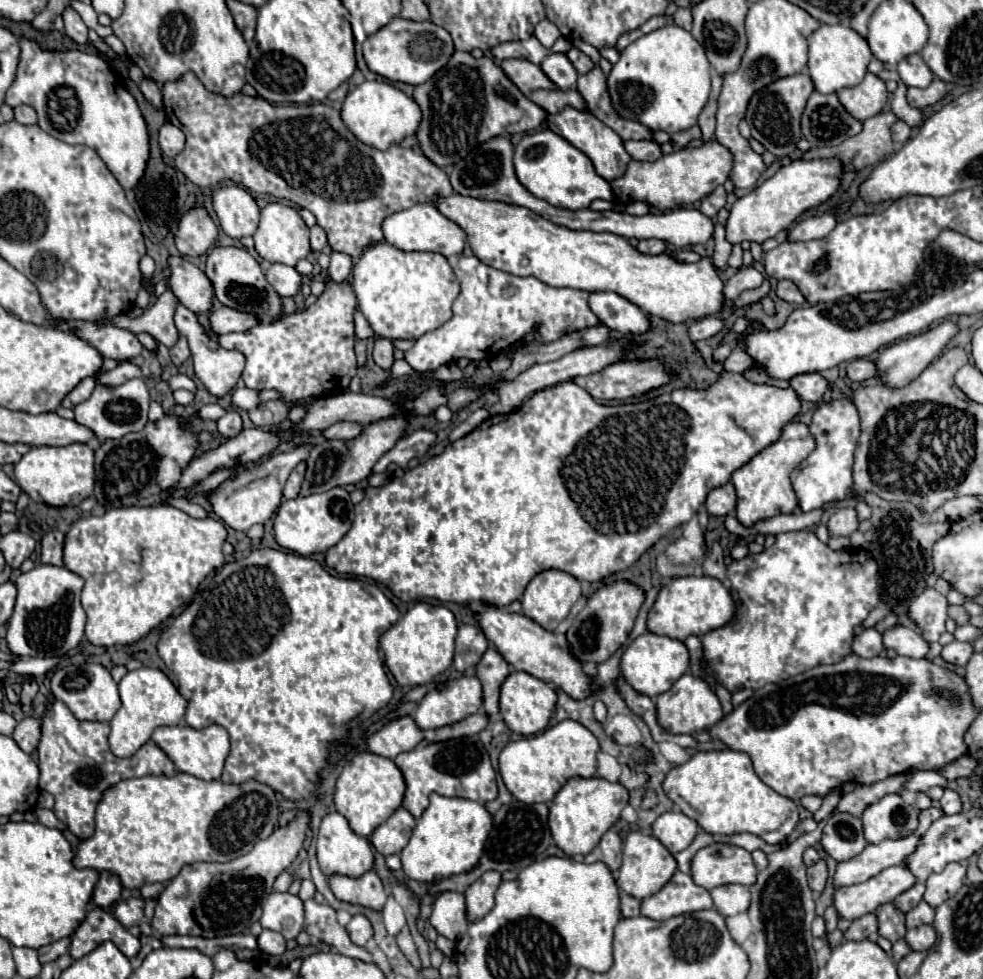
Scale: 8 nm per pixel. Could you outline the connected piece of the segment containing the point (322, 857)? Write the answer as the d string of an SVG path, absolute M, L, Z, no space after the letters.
M331 812L323 818L319 834L317 834L317 860L319 860L319 868L325 876L341 874L341 876L359 878L361 874L369 872L373 868L373 848L371 848L369 840L357 836L349 828L347 820L339 812Z

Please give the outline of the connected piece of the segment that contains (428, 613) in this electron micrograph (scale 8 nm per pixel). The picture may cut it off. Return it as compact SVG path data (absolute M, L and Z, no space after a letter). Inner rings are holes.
M417 602L405 616L395 622L389 630L385 630L379 638L379 646L383 650L383 658L391 674L401 686L419 686L437 678L443 670L447 670L453 662L453 646L455 646L457 622L451 610L439 604Z

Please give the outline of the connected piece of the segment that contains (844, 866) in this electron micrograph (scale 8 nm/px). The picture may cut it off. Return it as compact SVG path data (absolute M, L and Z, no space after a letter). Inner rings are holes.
M911 834L901 840L885 840L877 846L873 846L873 844L865 846L865 850L861 854L857 854L857 858L837 862L833 886L835 888L853 886L853 884L869 880L871 876L879 874L881 870L885 870L889 866L903 864L903 860L915 850L917 842L919 842L919 836Z

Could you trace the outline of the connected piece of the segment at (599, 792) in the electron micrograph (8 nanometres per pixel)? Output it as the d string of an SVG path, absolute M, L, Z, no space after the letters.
M573 778L569 780L549 804L549 830L551 836L567 856L589 854L601 836L619 820L621 810L627 806L629 794L625 786L611 784L603 778Z

